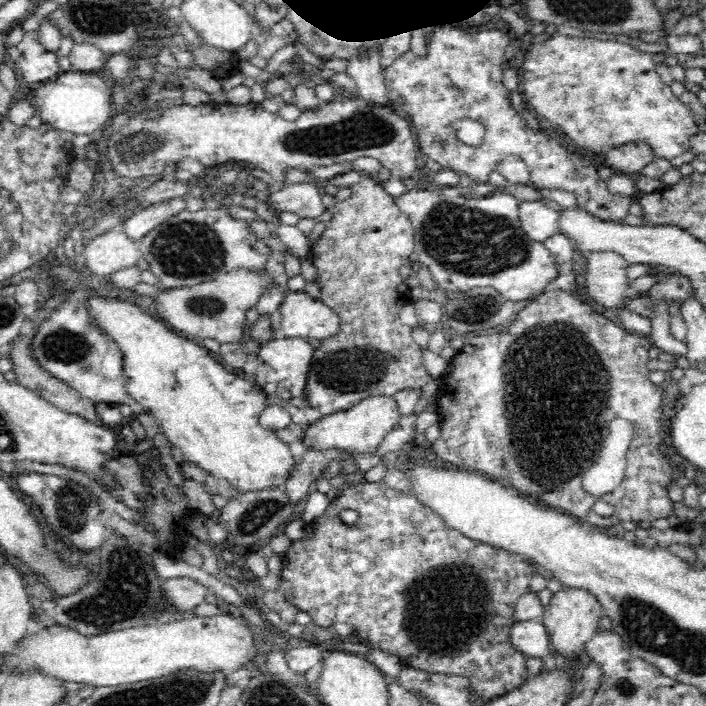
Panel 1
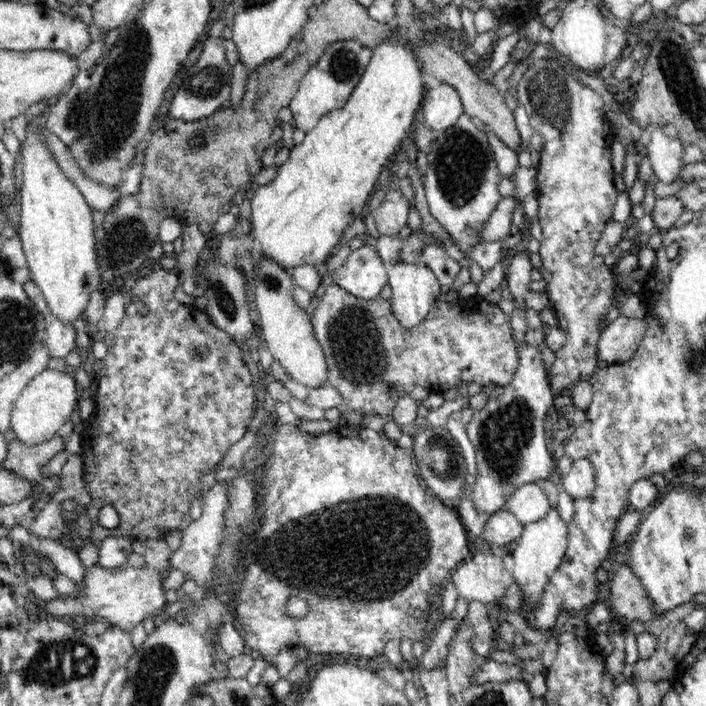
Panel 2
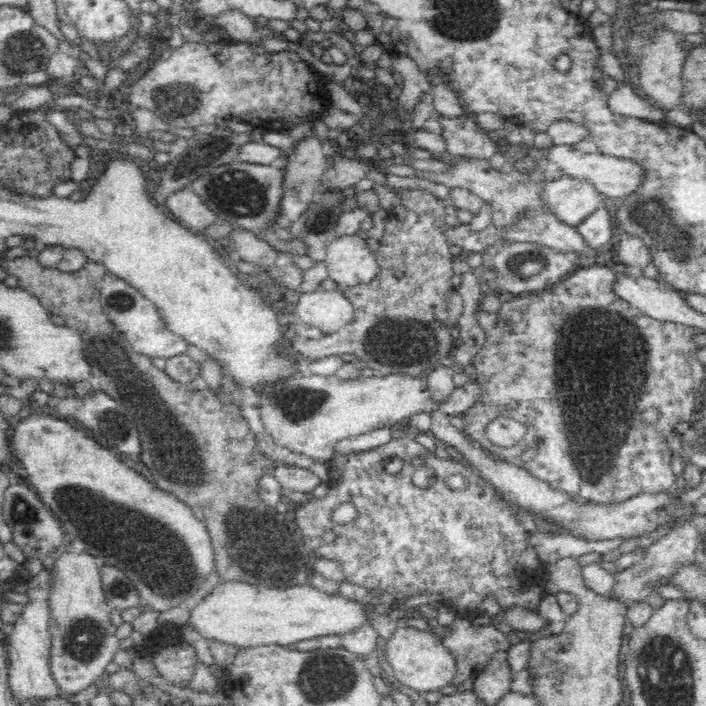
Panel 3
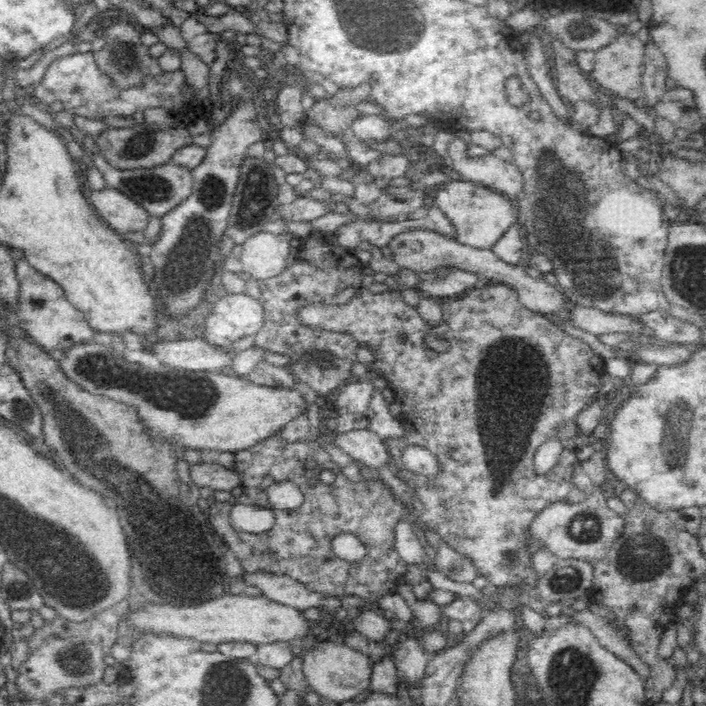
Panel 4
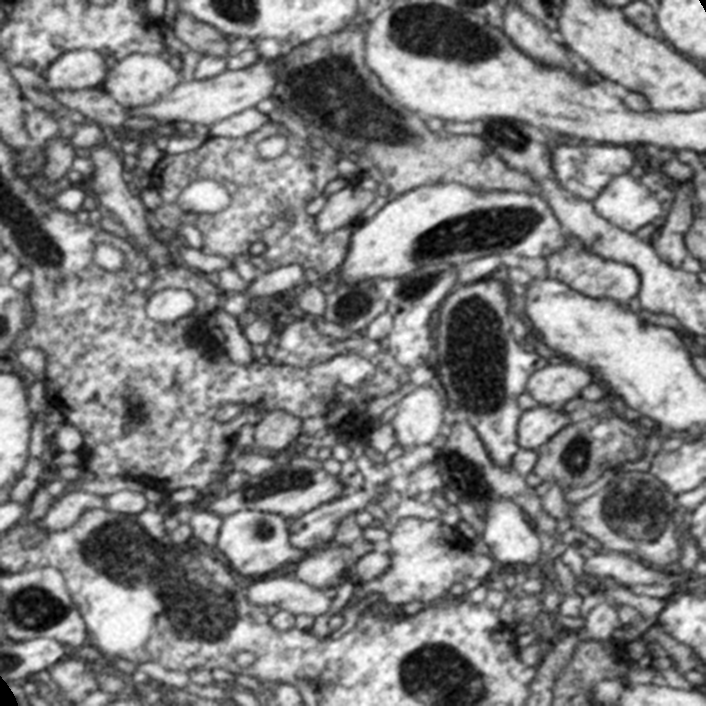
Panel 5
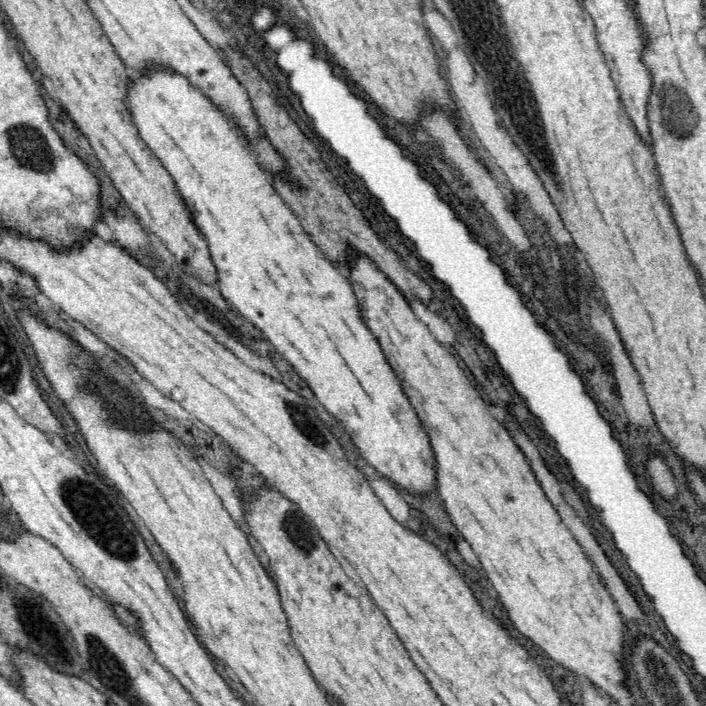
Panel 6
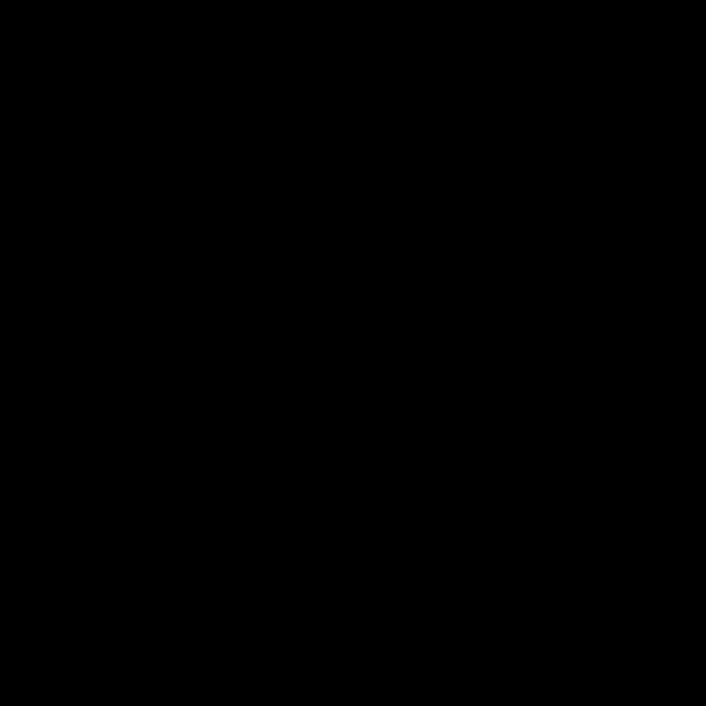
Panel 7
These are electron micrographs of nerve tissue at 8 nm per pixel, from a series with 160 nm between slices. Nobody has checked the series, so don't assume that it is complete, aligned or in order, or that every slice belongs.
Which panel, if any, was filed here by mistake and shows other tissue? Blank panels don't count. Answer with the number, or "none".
6

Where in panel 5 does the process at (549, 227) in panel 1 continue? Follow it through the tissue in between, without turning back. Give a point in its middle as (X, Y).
(256, 543)

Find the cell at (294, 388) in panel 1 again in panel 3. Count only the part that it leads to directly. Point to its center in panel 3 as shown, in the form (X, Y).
(330, 311)

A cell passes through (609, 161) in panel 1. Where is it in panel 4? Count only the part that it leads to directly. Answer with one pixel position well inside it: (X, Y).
(618, 69)

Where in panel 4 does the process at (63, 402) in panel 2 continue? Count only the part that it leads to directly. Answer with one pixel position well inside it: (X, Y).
(337, 673)

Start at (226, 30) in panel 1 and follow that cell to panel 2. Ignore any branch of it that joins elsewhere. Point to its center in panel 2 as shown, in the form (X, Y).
(663, 154)

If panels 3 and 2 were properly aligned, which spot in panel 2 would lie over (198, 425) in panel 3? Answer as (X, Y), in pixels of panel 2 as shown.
(233, 163)

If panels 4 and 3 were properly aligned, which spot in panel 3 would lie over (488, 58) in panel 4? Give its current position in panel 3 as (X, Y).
(568, 48)

